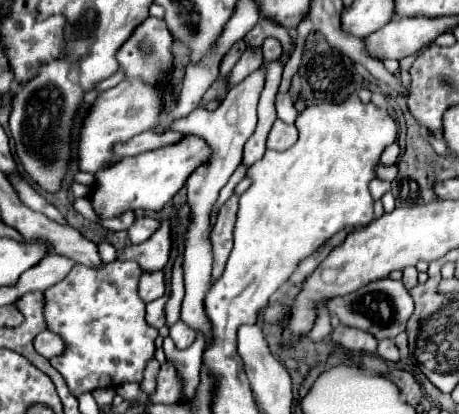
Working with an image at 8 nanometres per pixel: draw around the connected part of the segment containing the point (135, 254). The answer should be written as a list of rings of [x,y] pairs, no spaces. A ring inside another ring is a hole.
[[[165,220],[147,242],[119,250],[119,260],[137,260],[145,272],[155,272],[165,268],[171,256],[171,248],[173,248],[171,222]]]

